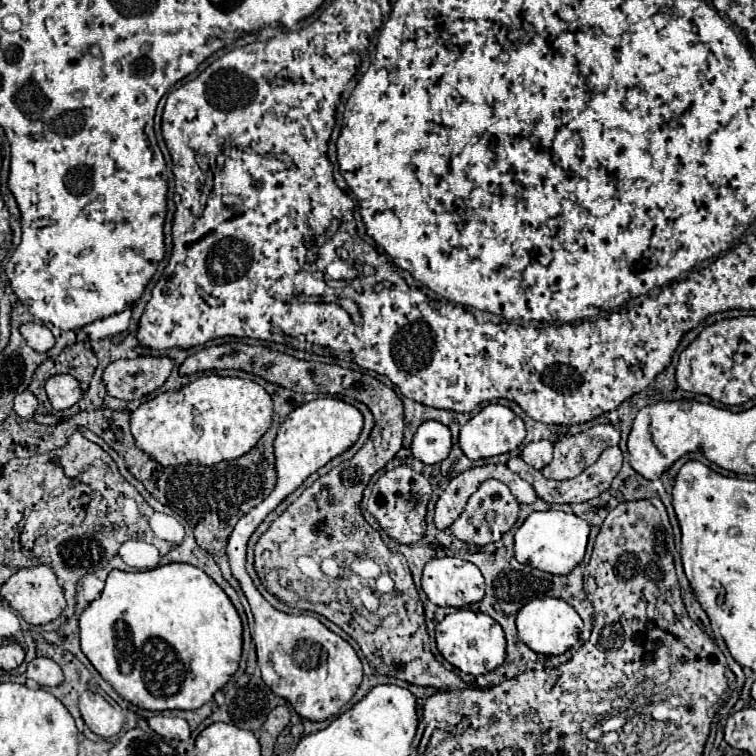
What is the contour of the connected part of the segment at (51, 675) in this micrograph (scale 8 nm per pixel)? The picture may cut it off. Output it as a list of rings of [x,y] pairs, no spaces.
[[[39,656],[39,658],[31,660],[27,664],[25,676],[31,682],[35,682],[39,686],[47,686],[47,688],[59,686],[63,682],[63,672],[61,672],[59,664],[55,664],[51,658],[45,658],[45,656]]]

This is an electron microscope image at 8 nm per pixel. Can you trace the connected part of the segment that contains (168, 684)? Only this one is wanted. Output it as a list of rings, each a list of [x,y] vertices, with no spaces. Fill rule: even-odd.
[[[165,564],[153,570],[111,570],[105,588],[79,618],[81,650],[111,688],[127,702],[161,710],[197,710],[219,692],[239,668],[243,624],[227,594],[203,570],[191,564]]]

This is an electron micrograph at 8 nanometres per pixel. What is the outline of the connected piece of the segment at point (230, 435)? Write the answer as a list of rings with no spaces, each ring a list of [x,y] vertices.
[[[199,376],[181,390],[169,390],[131,412],[131,432],[143,452],[163,466],[211,466],[247,454],[269,430],[273,400],[253,380],[231,376]]]

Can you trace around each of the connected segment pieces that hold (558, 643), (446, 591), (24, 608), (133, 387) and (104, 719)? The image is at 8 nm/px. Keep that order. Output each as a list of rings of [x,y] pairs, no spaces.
[[[539,598],[539,600],[531,600],[527,602],[519,614],[517,614],[517,632],[519,638],[537,654],[545,654],[545,656],[553,656],[553,654],[563,654],[567,652],[573,644],[577,644],[579,640],[579,628],[583,626],[583,620],[579,618],[579,614],[573,610],[573,606],[569,606],[563,600],[557,598]]]
[[[435,558],[423,570],[423,592],[437,606],[463,608],[485,594],[485,580],[479,568],[461,558]]]
[[[35,566],[35,568],[23,568],[15,572],[3,586],[1,586],[1,596],[9,602],[13,610],[17,610],[27,624],[47,624],[55,620],[63,608],[65,608],[65,596],[63,590],[57,582],[55,572],[49,566]]]
[[[137,356],[133,360],[121,358],[105,368],[103,380],[109,396],[139,400],[163,386],[173,366],[175,360],[167,356]]]
[[[83,692],[79,698],[81,716],[91,732],[101,738],[111,738],[121,732],[125,724],[125,716],[119,708],[113,708],[101,694]]]

